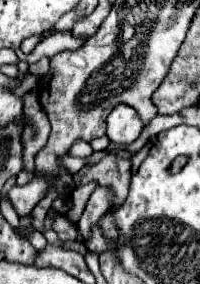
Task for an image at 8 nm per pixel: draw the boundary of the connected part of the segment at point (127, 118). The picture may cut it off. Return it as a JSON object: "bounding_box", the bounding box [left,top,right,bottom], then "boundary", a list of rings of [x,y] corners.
{"bounding_box":[107,106,143,144],"boundary":[[[113,106],[107,116],[107,136],[111,142],[117,144],[131,144],[143,130],[137,112],[131,106]]]}

